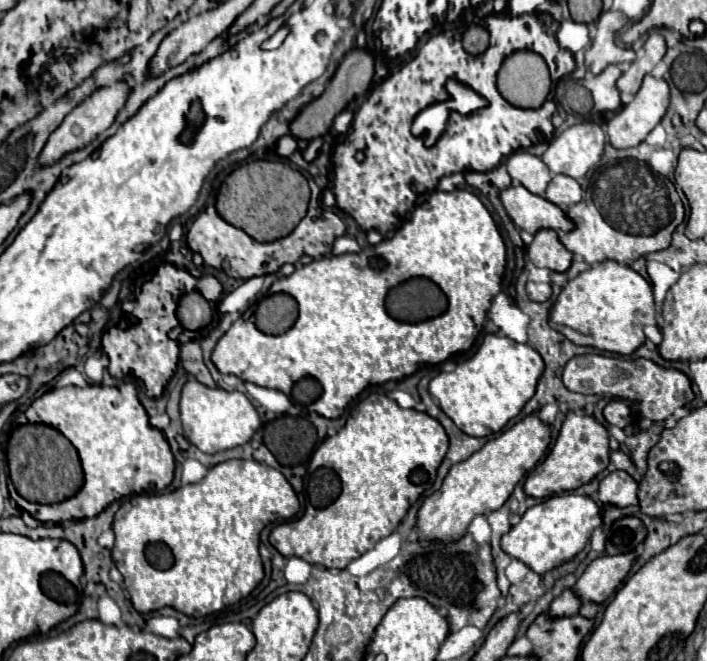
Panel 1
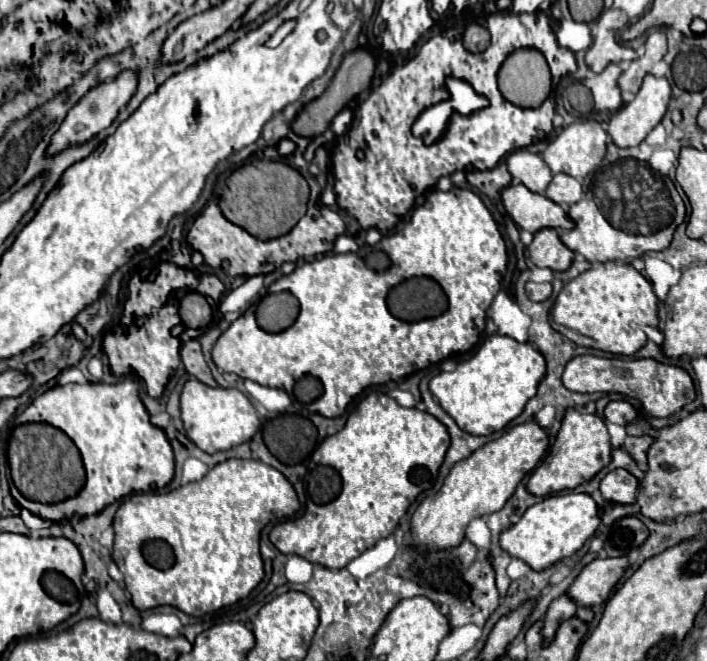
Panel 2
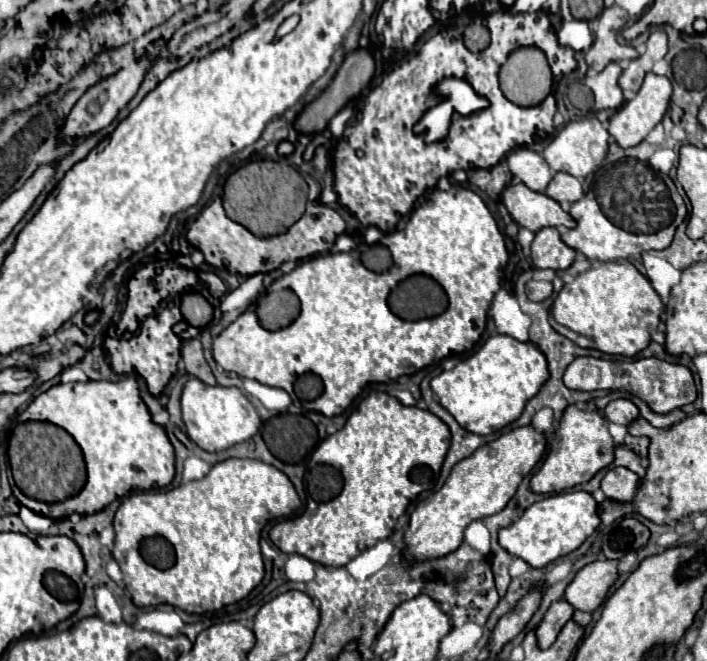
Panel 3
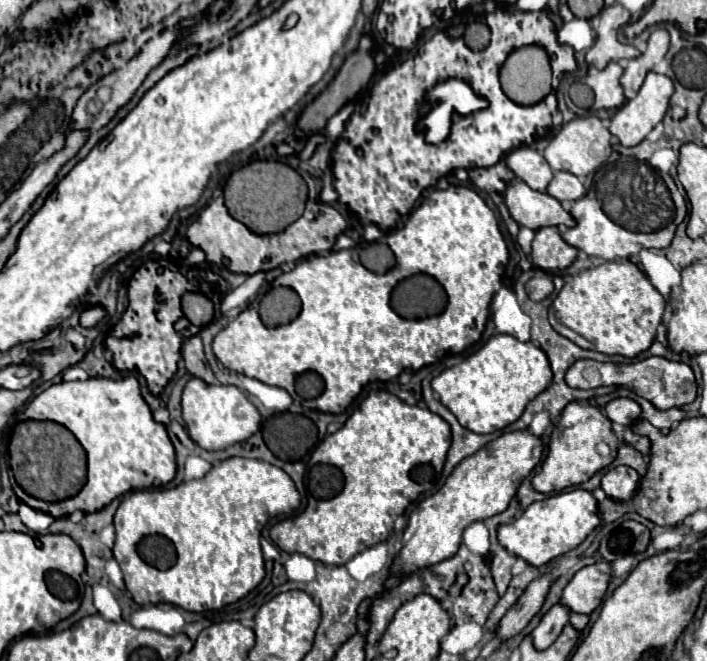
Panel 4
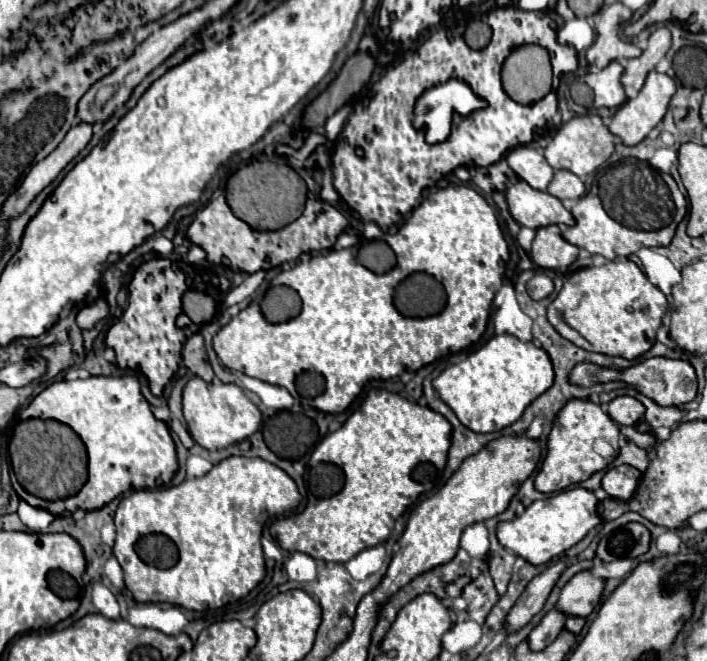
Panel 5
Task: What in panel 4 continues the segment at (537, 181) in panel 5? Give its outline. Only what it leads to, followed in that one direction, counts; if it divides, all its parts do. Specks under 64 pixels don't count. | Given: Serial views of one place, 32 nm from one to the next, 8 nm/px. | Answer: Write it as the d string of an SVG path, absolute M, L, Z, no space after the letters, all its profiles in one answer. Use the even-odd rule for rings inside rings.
M528 146L512 150L506 156L506 164L518 180L526 182L530 188L536 188L538 192L546 192L546 186L552 180L552 170L538 150Z

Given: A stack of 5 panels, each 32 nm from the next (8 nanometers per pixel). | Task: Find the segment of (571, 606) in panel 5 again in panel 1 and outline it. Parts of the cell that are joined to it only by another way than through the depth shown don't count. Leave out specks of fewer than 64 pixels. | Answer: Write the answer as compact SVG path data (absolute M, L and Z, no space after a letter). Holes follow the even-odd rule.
M632 554L600 556L586 566L582 576L572 586L572 592L582 602L604 604L614 594L618 584L624 580L632 564L634 564Z

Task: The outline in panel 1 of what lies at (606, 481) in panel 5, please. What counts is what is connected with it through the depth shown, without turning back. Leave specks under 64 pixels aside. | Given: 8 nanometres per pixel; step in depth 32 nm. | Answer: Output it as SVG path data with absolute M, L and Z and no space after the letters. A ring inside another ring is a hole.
M616 470L616 472L610 472L610 474L600 482L598 494L600 494L600 500L602 500L604 504L614 504L614 506L624 508L624 506L638 504L636 490L638 490L636 480L634 480L628 472Z

